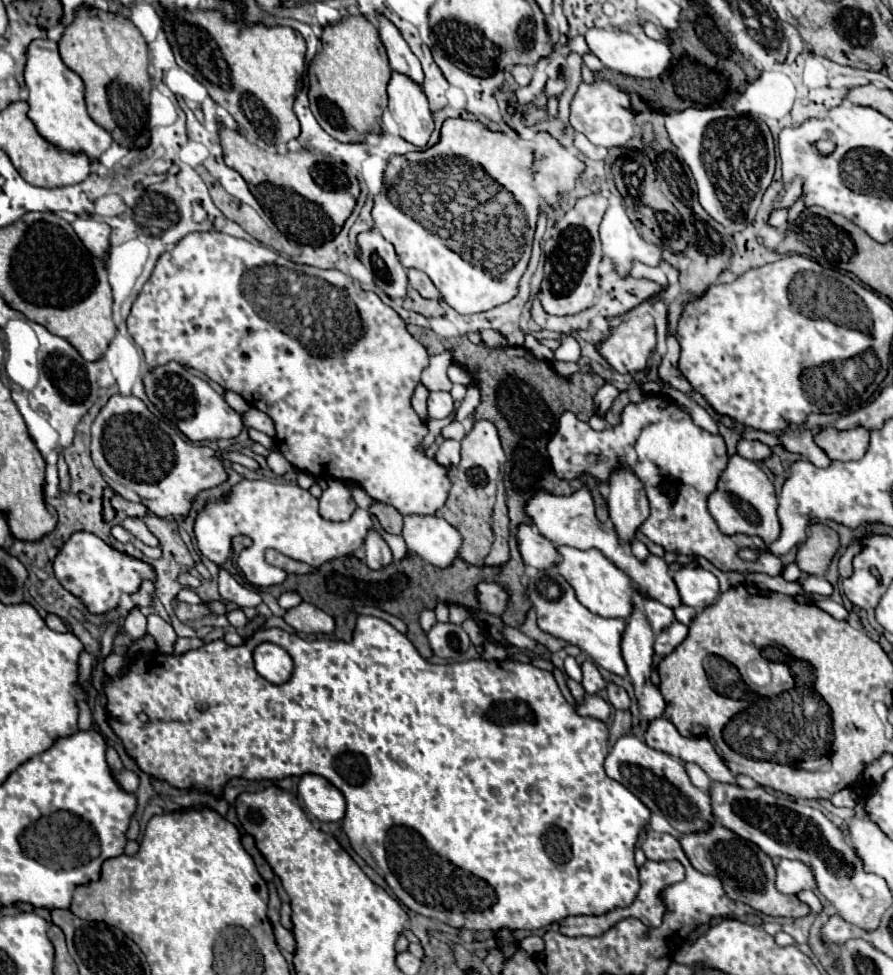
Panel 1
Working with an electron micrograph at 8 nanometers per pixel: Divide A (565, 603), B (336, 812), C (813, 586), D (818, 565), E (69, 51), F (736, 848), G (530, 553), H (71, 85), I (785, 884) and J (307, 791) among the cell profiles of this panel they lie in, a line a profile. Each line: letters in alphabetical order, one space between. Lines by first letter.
A
B J
C
D
E
F
G
H
I

